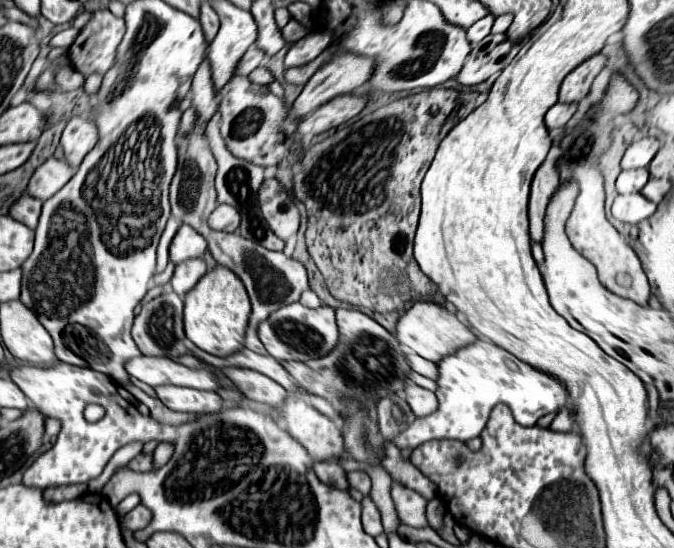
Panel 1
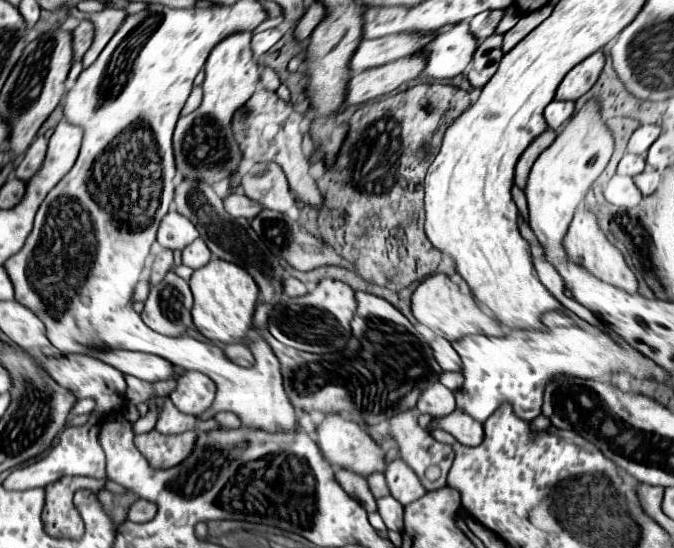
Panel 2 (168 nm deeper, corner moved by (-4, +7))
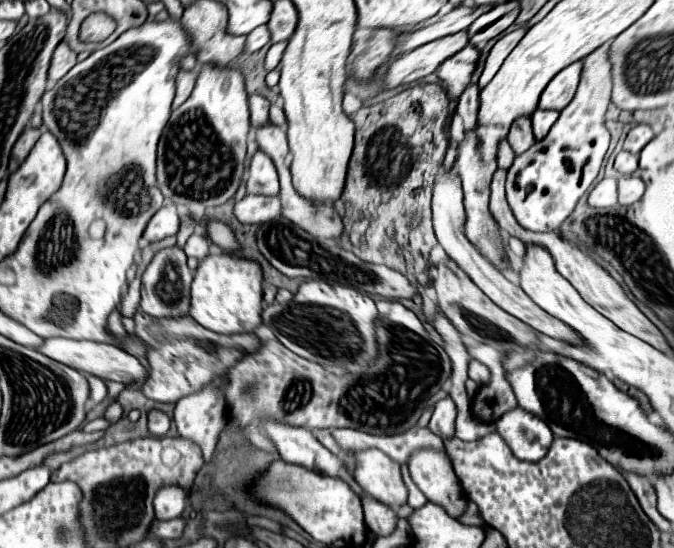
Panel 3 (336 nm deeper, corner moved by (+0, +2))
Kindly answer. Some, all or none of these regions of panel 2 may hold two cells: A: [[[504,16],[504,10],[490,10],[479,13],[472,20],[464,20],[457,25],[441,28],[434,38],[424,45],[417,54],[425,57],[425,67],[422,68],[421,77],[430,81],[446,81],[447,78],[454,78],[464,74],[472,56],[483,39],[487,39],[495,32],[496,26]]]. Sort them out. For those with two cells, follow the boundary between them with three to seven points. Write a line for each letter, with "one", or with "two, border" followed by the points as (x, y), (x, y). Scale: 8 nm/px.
A: two, border (469, 20), (468, 29), (479, 43)

